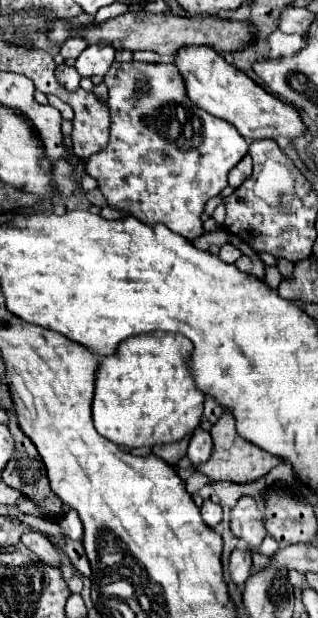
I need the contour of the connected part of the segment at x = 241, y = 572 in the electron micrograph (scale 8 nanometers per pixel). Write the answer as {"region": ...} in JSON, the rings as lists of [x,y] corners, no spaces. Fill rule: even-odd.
{"region":[[[235,549],[231,553],[231,559],[229,559],[229,575],[233,579],[233,583],[241,585],[247,581],[247,577],[251,575],[251,557],[247,551],[239,551]]]}

